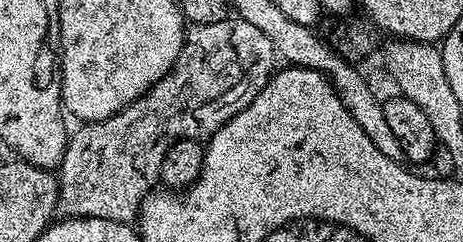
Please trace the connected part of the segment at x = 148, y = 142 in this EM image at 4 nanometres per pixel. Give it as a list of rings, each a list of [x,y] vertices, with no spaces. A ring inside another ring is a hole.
[[[239,17],[214,21],[214,25],[189,26],[174,65],[141,99],[136,99],[101,123],[81,126],[81,131],[71,136],[68,149],[64,152],[64,162],[58,171],[59,206],[65,211],[63,214],[78,219],[109,219],[115,223],[131,224],[139,216],[144,198],[153,194],[160,183],[162,161],[166,161],[169,149],[183,139],[211,139],[216,132],[212,127],[212,103],[220,101],[240,85],[246,85],[246,91],[250,89],[246,99],[254,101],[254,97],[258,97],[258,89],[263,89],[272,78],[272,62],[277,62],[277,59],[270,38]]]

